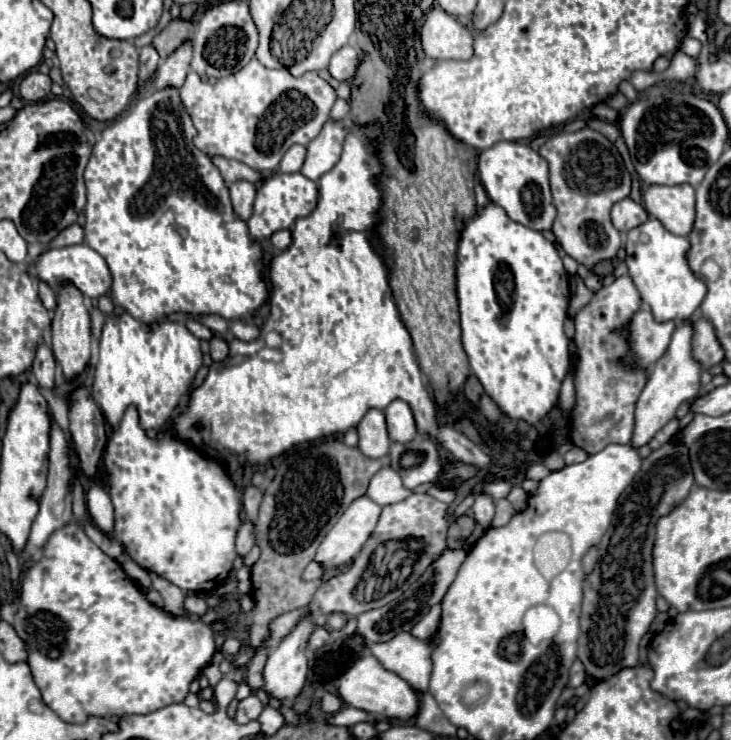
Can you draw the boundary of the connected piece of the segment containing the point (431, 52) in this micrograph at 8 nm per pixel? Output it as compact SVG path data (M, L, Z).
M439 7L427 11L419 37L425 55L431 59L469 59L473 55L473 39L467 27Z

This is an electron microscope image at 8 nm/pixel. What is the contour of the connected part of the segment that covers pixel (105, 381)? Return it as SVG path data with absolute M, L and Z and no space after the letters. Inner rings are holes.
M127 313L111 315L103 325L99 343L93 399L113 427L117 427L129 405L137 405L141 427L155 429L169 421L201 365L199 339L185 325L165 321L149 327Z

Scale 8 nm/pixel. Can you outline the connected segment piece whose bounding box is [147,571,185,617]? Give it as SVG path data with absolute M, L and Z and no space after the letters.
M147 571L151 581L153 581L153 587L163 595L165 599L165 611L171 613L171 615L177 615L177 617L185 617L185 609L183 609L183 599L185 599L185 593L181 589L177 589L173 583L169 583L167 579L159 577L157 573L153 571Z

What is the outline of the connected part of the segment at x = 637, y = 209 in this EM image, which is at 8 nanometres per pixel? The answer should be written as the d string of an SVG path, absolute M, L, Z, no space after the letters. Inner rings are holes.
M629 197L623 199L623 201L619 201L619 203L615 203L613 209L611 209L611 221L613 221L613 225L615 225L621 233L631 231L633 227L645 223L647 219L649 219L649 215L647 215L647 211L643 209L643 205L641 205L641 203L635 203L635 201L629 199Z

